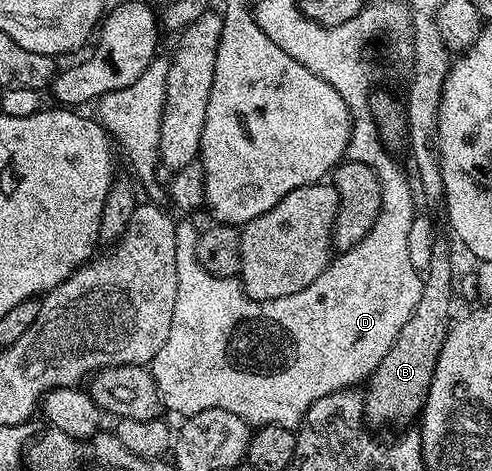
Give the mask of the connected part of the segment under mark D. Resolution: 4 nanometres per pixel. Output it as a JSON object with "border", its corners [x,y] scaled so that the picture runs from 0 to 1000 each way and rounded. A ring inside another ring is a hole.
{"border":[[[717,253],[705,329],[707,335],[738,342],[738,350],[754,350],[754,359],[762,359],[778,410],[770,461],[762,469],[762,478],[754,478],[754,495],[746,495],[746,503],[738,503],[738,512],[730,512],[730,520],[722,520],[722,529],[691,535],[671,556],[667,571],[648,580],[648,588],[640,597],[632,597],[632,605],[624,605],[624,614],[616,614],[608,622],[591,622],[591,631],[567,631],[530,643],[524,635],[510,633],[480,590],[455,592],[421,580],[421,571],[413,571],[413,563],[404,563],[400,552],[402,484],[396,486],[388,476],[372,473],[372,469],[360,473],[356,486],[356,580],[360,582],[356,673],[348,673],[348,707],[339,707],[339,724],[331,724],[331,741],[323,741],[323,749],[307,773],[315,817],[323,826],[327,854],[337,875],[354,873],[356,879],[368,881],[366,885],[382,885],[396,877],[413,877],[413,868],[461,868],[461,877],[478,877],[486,885],[494,885],[508,902],[535,907],[567,902],[604,911],[610,909],[612,887],[616,898],[628,879],[632,860],[640,860],[640,851],[648,851],[648,843],[665,843],[683,830],[715,824],[724,815],[717,813],[724,805],[740,807],[758,794],[758,786],[774,773],[776,758],[787,752],[799,726],[811,715],[819,690],[827,690],[835,665],[843,665],[843,648],[852,648],[860,607],[858,577],[848,577],[848,567],[839,561],[839,533],[831,527],[831,497],[839,490],[839,465],[843,465],[839,442],[843,406],[831,399],[831,380],[823,374],[821,359],[791,331],[789,318],[793,321],[793,314],[778,301],[774,287],[750,287],[750,278],[738,270],[738,253]]]}

